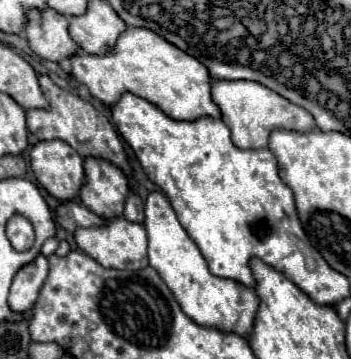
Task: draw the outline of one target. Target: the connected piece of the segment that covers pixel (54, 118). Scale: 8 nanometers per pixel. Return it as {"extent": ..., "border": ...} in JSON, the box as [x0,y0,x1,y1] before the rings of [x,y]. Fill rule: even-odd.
{"extent":[25,75,131,175],"border":[[[39,75],[39,87],[41,87],[45,99],[49,101],[49,109],[29,109],[29,111],[25,111],[29,133],[33,133],[41,141],[61,139],[61,141],[69,143],[81,157],[89,157],[89,155],[103,157],[103,159],[111,161],[113,165],[121,167],[125,171],[125,175],[131,173],[131,169],[127,165],[127,157],[125,157],[121,137],[103,113],[99,113],[91,103],[83,101],[79,95],[57,87],[49,79],[49,75]]]}

